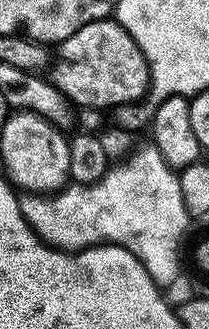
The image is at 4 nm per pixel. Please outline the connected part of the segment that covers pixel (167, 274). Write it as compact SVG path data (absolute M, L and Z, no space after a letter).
M155 146L136 148L125 158L111 163L98 181L71 183L49 194L23 191L18 205L30 229L51 248L76 252L79 248L93 248L95 244L118 244L140 261L154 284L166 290L169 284L177 282L182 272L182 239L186 236L186 227L192 224L192 217L184 206L184 194L180 194L178 172L170 167Z

